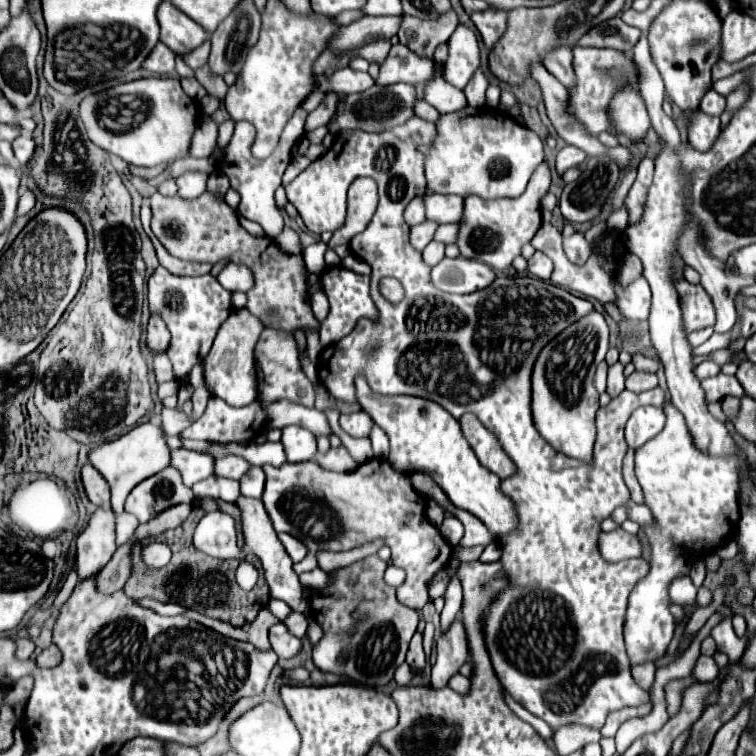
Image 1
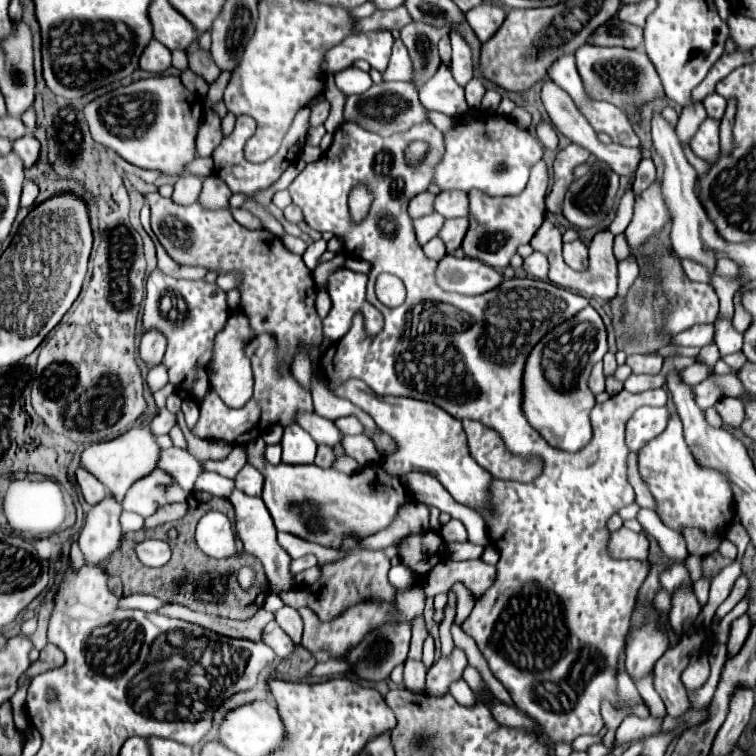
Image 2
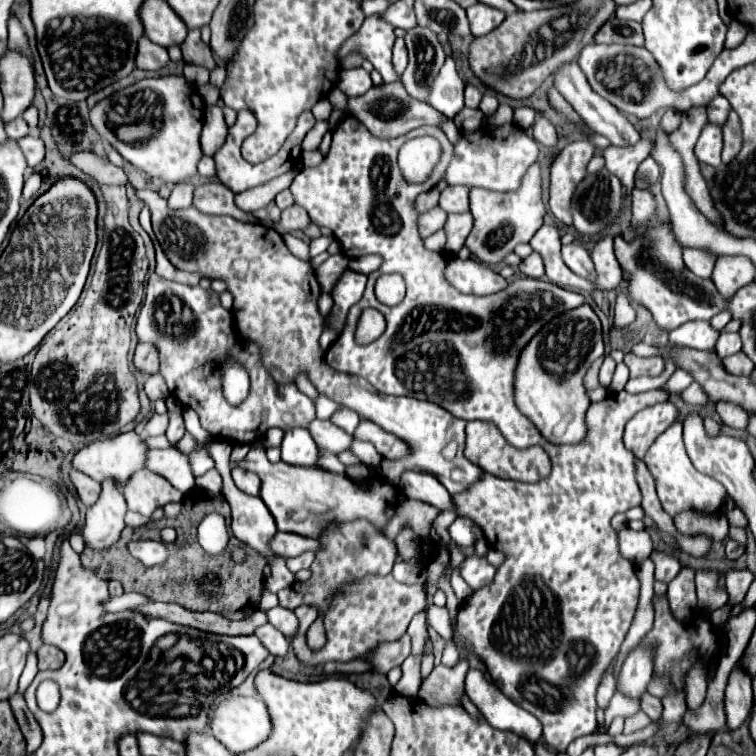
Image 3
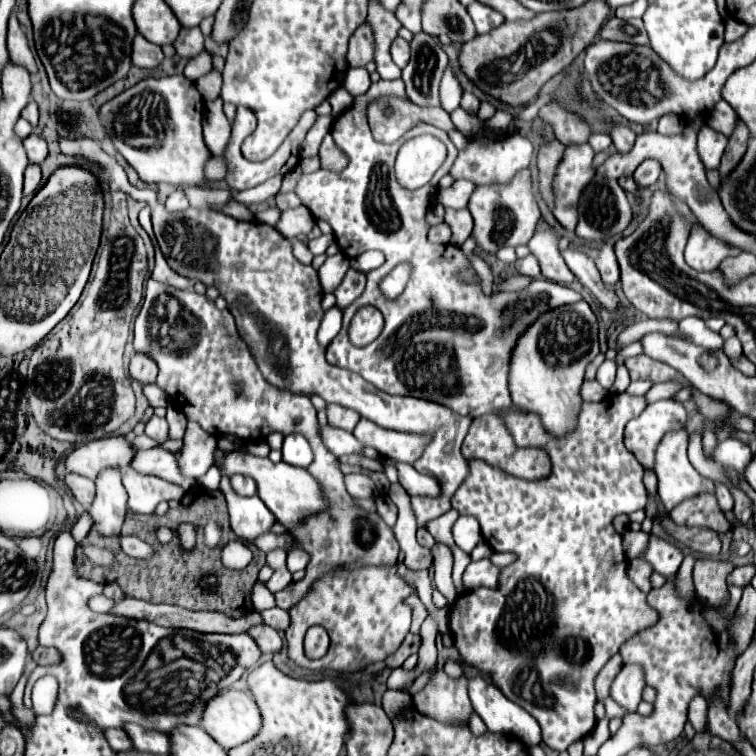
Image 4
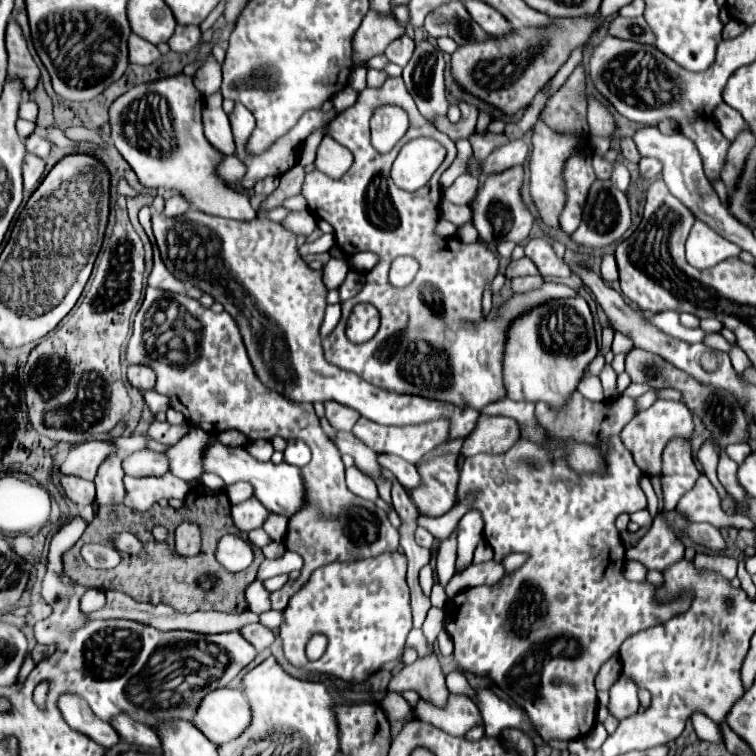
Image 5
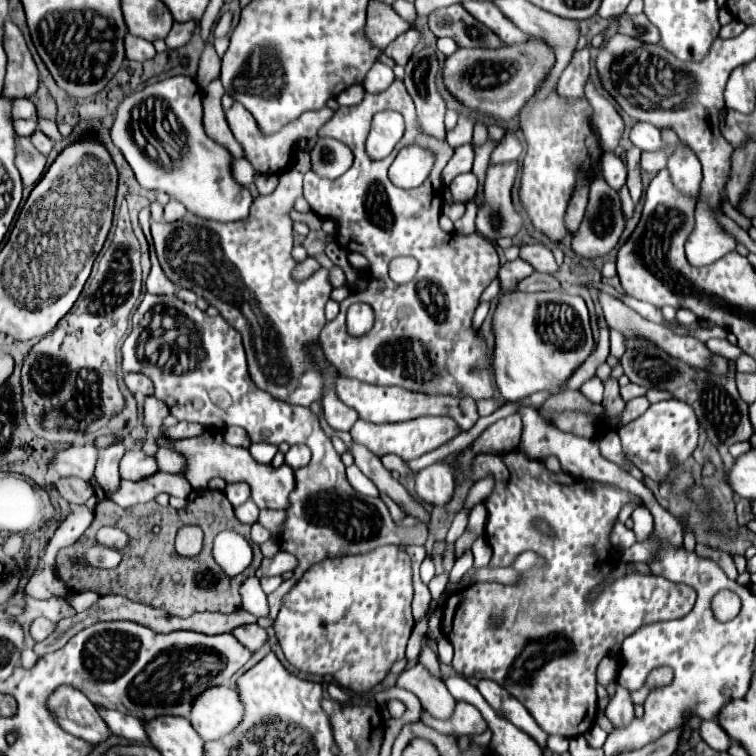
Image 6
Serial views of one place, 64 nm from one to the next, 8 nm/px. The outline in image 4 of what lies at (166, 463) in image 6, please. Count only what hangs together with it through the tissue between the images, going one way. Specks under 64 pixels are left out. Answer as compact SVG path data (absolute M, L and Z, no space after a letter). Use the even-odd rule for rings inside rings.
M190 424L190 430L186 430L186 436L188 438L184 438L182 450L176 452L178 468L180 468L182 476L198 480L212 466L212 458L216 452L216 438L210 436L208 432L200 432L198 424L194 424L194 426ZM192 428L196 428L196 430L192 430ZM198 434L202 434L202 436L198 436Z

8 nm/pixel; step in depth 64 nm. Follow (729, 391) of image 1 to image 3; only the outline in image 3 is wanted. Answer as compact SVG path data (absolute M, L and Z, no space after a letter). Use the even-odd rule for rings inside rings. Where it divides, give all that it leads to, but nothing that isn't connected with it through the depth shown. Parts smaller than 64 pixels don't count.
M692 382L680 396L682 396L682 400L688 402L688 404L700 404L700 406L708 404L708 396L702 392L700 384L696 384L696 382Z

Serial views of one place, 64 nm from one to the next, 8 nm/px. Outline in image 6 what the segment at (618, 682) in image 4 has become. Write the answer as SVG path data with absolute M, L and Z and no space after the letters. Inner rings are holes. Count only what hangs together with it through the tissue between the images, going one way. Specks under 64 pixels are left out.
M618 686L618 690L616 690L614 698L610 700L610 704L608 704L604 714L612 722L614 730L626 728L632 722L632 718L634 718L634 704L630 700L630 692L626 688Z

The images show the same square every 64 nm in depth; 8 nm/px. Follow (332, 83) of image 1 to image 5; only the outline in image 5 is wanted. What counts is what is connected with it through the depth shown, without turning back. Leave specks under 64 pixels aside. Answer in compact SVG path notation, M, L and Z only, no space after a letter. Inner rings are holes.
M356 68L352 72L352 78L350 78L350 86L356 88L358 92L362 92L366 88L366 68Z

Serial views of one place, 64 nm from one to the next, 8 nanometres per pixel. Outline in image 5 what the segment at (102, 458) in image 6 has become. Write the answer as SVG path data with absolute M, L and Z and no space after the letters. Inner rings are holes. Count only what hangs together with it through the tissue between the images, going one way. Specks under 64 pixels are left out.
M118 452L110 454L98 468L96 474L96 504L120 504L124 496L124 472L122 472L122 456Z

